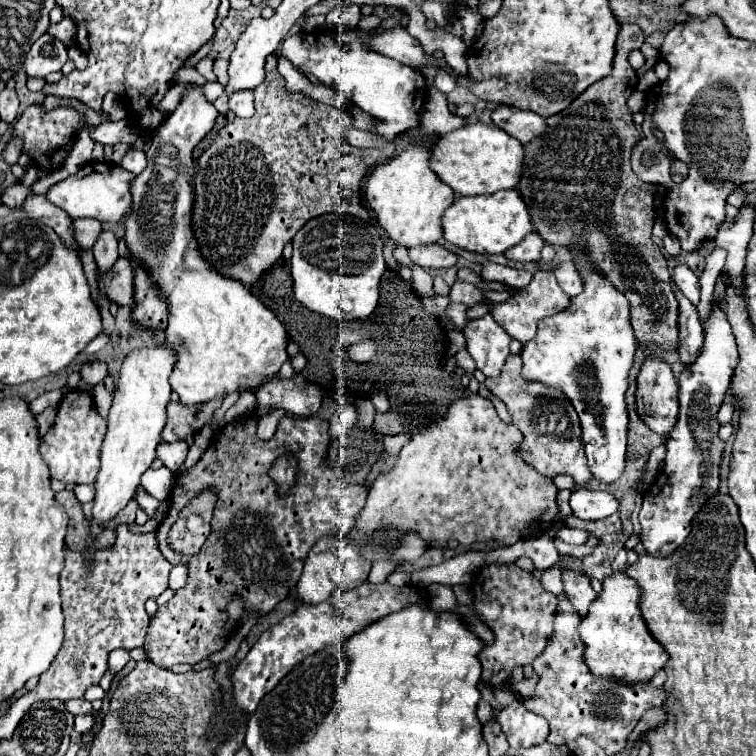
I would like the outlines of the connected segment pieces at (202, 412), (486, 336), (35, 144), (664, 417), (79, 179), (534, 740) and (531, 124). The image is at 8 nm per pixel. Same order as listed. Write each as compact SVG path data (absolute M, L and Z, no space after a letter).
M219 399L217 403L205 403L197 407L181 407L181 403L169 403L167 425L161 431L163 441L175 443L179 439L185 439L187 435L201 431L209 423L213 411L221 405L221 401L223 399Z
M483 315L467 323L463 333L467 339L467 351L475 359L477 369L487 377L499 375L509 355L511 337L507 335L507 331L497 325L491 315Z
M41 103L29 105L23 115L15 121L11 139L21 139L23 153L33 159L37 169L43 169L47 173L57 171L63 167L65 159L73 151L73 143L77 139L77 131L85 125L85 115L73 107L55 107L51 111L45 111Z
M647 357L637 375L637 411L651 431L659 435L673 431L679 415L677 395L679 387L671 367L661 359Z
M91 161L81 167L77 175L69 175L65 181L53 185L47 193L47 199L63 209L73 221L75 219L97 219L101 223L119 223L129 213L133 205L131 181L135 175L119 165Z
M523 705L505 707L497 721L507 735L507 741L513 749L529 749L547 739L549 725L539 715L527 711Z
M497 107L493 113L493 123L505 129L509 135L519 139L523 145L545 133L545 117L533 111L523 111L515 107Z

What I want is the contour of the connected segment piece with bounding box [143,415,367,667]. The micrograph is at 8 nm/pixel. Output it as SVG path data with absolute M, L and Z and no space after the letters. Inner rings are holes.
M255 415L227 423L219 439L211 443L197 465L175 479L171 507L157 529L157 541L167 561L173 565L189 565L189 579L187 585L149 619L143 649L147 659L161 667L173 667L177 663L195 665L211 653L221 651L225 647L225 639L221 639L227 623L225 607L231 595L241 595L247 603L247 611L255 609L269 613L295 589L313 543L331 533L339 533L341 537L349 535L365 507L367 487L341 487L335 481L333 471L321 463L329 445L329 421L315 417L285 417L277 427L275 437L269 441L257 439L255 429ZM281 451L293 451L301 463L297 487L293 487L293 495L287 495L285 499L277 499L277 489L267 477L269 463L273 463ZM201 491L215 491L217 495L211 533L197 555L183 555L169 547L167 536L181 509Z

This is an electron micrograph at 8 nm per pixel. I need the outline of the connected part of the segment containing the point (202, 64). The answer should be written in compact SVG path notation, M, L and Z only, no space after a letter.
M209 57L201 59L201 61L195 65L195 69L197 69L197 73L203 75L207 81L213 81L213 79L215 79L215 73L213 73L213 59L209 59Z

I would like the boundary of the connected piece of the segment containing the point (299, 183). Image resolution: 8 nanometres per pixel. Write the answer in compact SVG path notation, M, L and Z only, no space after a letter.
M269 55L267 57L267 65L265 65L265 71L267 71L267 77L265 81L255 89L255 115L251 119L235 119L231 123L227 123L219 133L217 137L213 139L211 147L205 149L197 161L199 165L199 173L195 177L195 205L193 205L193 213L191 213L191 227L193 227L193 235L199 243L199 253L203 255L203 259L221 275L229 277L229 279L237 279L241 281L243 285L247 287L253 287L275 263L277 259L281 259L283 255L283 247L285 243L289 243L297 229L307 223L309 219L317 217L317 215L323 215L323 213L343 213L343 215L357 215L359 219L369 219L371 213L369 209L363 205L363 199L361 199L361 183L367 175L367 171L371 169L373 161L369 157L365 157L365 151L363 149L357 149L353 145L349 145L349 141L343 137L345 131L353 125L353 117L333 105L325 105L325 103L319 103L311 97L307 97L305 93L285 93L285 79L281 77L281 73L277 71L277 57L275 55Z

